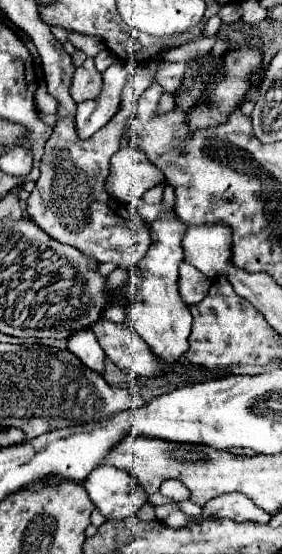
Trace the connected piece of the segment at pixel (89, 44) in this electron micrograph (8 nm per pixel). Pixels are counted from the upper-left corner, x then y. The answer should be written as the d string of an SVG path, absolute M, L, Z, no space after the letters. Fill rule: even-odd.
M69 33L69 41L77 49L83 49L87 53L87 57L95 57L99 51L105 49L103 39L99 39L99 37L89 37L89 35L81 35L81 33Z

